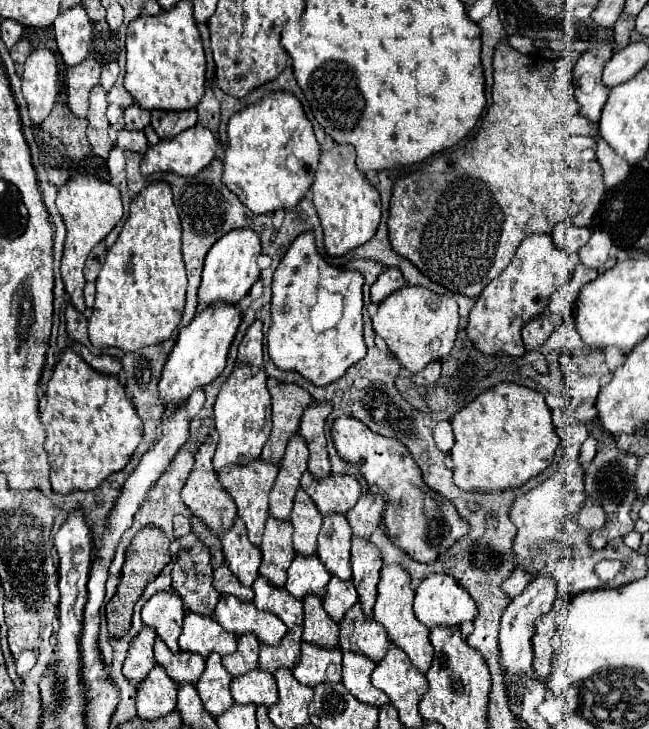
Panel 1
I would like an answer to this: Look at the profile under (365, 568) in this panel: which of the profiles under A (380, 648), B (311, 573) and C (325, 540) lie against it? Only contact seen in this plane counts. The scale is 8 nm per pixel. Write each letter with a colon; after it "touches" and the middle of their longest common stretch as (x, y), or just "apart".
A: touches (363, 612)
B: apart
C: touches (349, 558)

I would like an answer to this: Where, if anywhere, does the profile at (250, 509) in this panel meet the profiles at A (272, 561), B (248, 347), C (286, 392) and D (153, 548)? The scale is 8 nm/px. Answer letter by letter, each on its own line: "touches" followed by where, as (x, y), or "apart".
A: touches (263, 531)
B: touches (238, 465)
C: touches (267, 462)
D: apart

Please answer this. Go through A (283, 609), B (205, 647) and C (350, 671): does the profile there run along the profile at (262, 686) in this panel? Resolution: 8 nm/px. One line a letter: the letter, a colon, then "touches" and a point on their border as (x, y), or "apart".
A: apart
B: apart
C: apart

